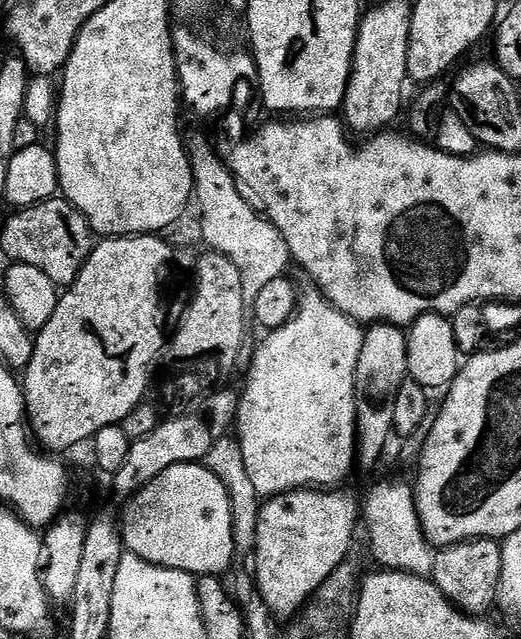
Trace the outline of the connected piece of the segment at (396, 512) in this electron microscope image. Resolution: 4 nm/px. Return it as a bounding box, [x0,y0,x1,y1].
[364,480,435,577]

